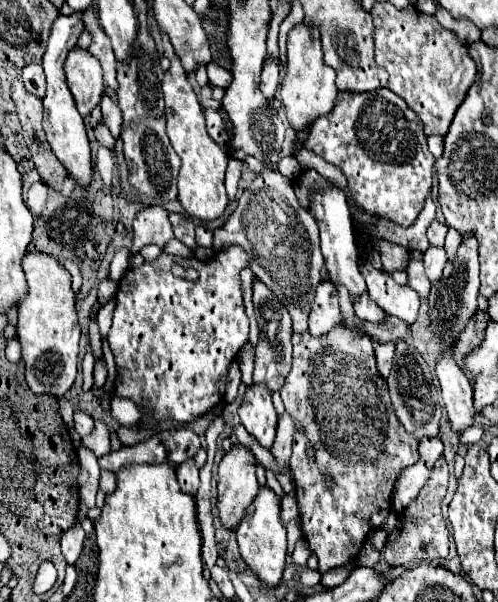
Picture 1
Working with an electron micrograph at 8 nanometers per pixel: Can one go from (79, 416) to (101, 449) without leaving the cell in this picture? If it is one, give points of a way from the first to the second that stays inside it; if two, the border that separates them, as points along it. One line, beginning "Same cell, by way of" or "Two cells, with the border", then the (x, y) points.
Two cells, with the border (82, 438), (89, 436), (94, 431), (95, 420)

